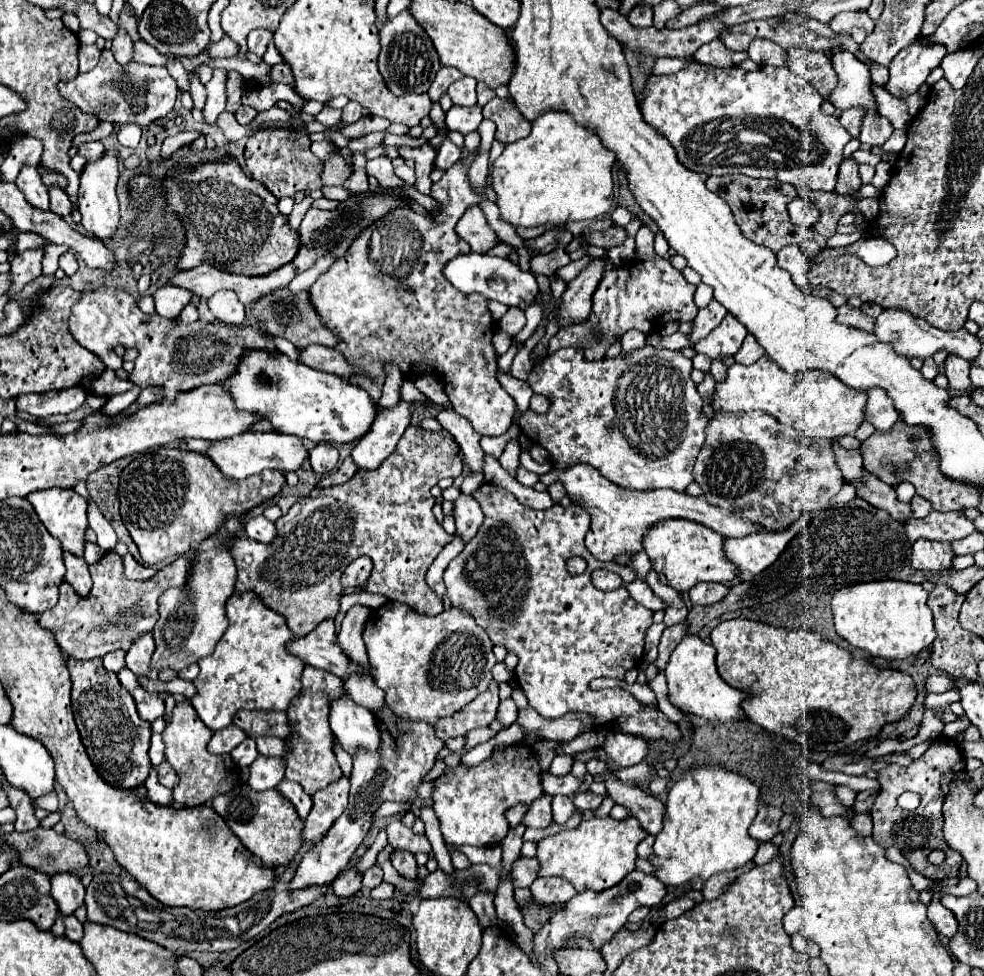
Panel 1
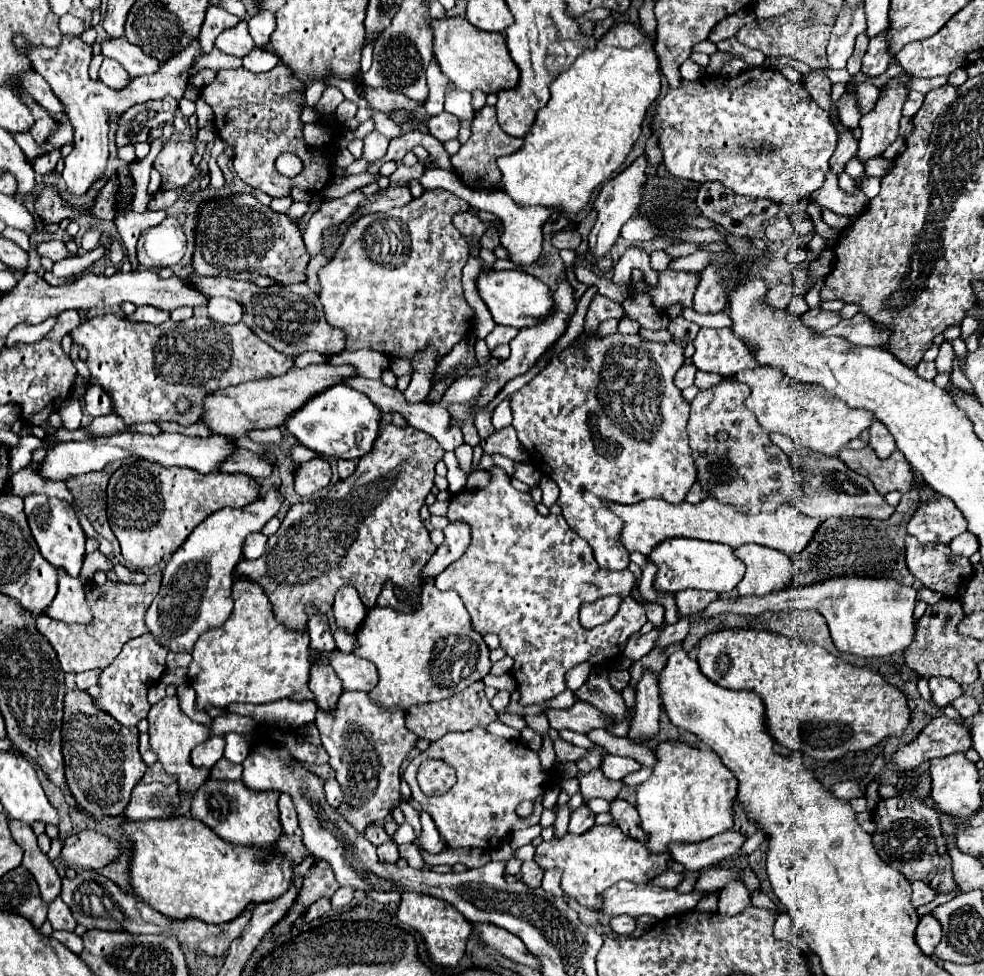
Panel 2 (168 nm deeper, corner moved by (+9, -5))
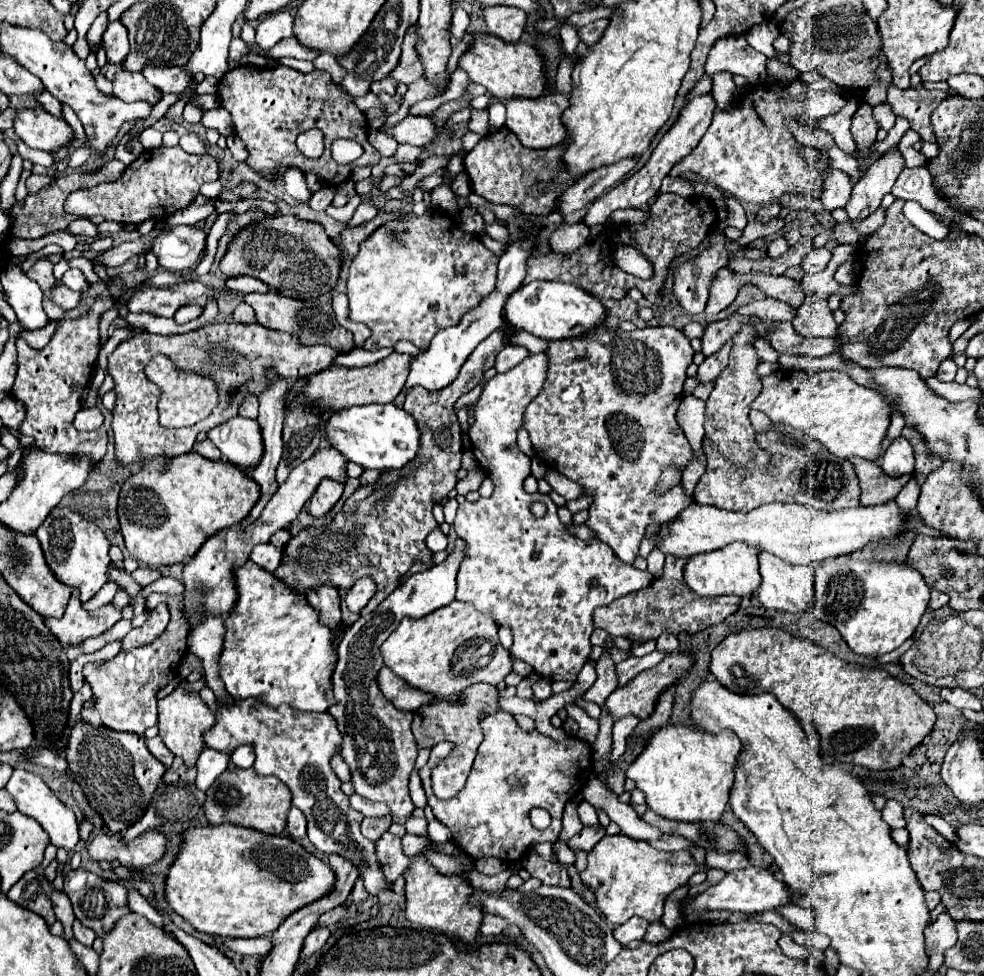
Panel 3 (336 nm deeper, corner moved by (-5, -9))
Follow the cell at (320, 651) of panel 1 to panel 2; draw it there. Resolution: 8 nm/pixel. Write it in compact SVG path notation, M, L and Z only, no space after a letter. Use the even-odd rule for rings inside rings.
M338 648L330 654L330 666L336 676L342 680L344 690L364 690L370 692L374 684L378 684L378 672L370 660L358 658L354 654L344 654Z

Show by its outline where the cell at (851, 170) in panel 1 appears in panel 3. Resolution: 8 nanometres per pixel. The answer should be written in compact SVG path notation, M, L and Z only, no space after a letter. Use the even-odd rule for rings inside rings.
M860 104L858 112L852 118L852 136L858 144L858 148L868 148L872 142L876 142L876 132L880 130L880 124L872 116L872 108L868 104Z

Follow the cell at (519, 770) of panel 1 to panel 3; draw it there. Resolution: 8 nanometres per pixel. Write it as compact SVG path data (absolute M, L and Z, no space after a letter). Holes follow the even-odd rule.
M496 712L496 714L488 714L482 720L482 732L484 732L484 742L478 748L474 766L470 770L470 776L466 780L466 786L462 788L460 794L456 794L452 800L440 800L434 796L432 792L432 784L430 784L430 774L432 768L444 760L448 756L448 752L454 748L450 742L442 742L438 746L432 748L430 760L428 764L420 770L420 780L422 786L426 790L426 798L428 798L428 806L432 808L434 816L438 822L442 822L444 826L450 828L452 832L452 840L454 844L462 846L462 850L478 860L478 858L500 858L504 862L520 862L532 844L538 842L550 842L554 844L562 832L562 812L564 806L570 798L574 798L586 784L590 772L592 772L592 748L588 742L576 738L576 736L568 736L566 740L554 740L546 734L540 734L538 730L532 732L524 732L512 714L506 712ZM532 808L544 808L550 812L552 816L552 824L546 830L536 830L530 822L530 810Z

